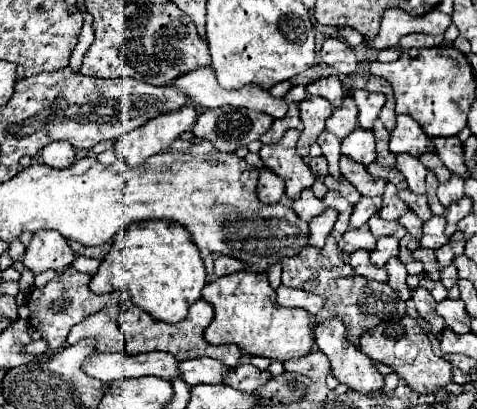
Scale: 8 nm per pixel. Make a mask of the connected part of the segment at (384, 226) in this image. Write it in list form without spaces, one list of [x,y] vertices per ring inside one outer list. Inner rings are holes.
[[[372,215],[372,217],[370,217],[370,221],[368,221],[368,225],[370,225],[370,231],[372,231],[372,235],[374,235],[374,237],[392,235],[392,237],[402,239],[402,237],[406,235],[404,225],[400,225],[398,221],[386,221],[386,219],[382,219],[380,215]]]

